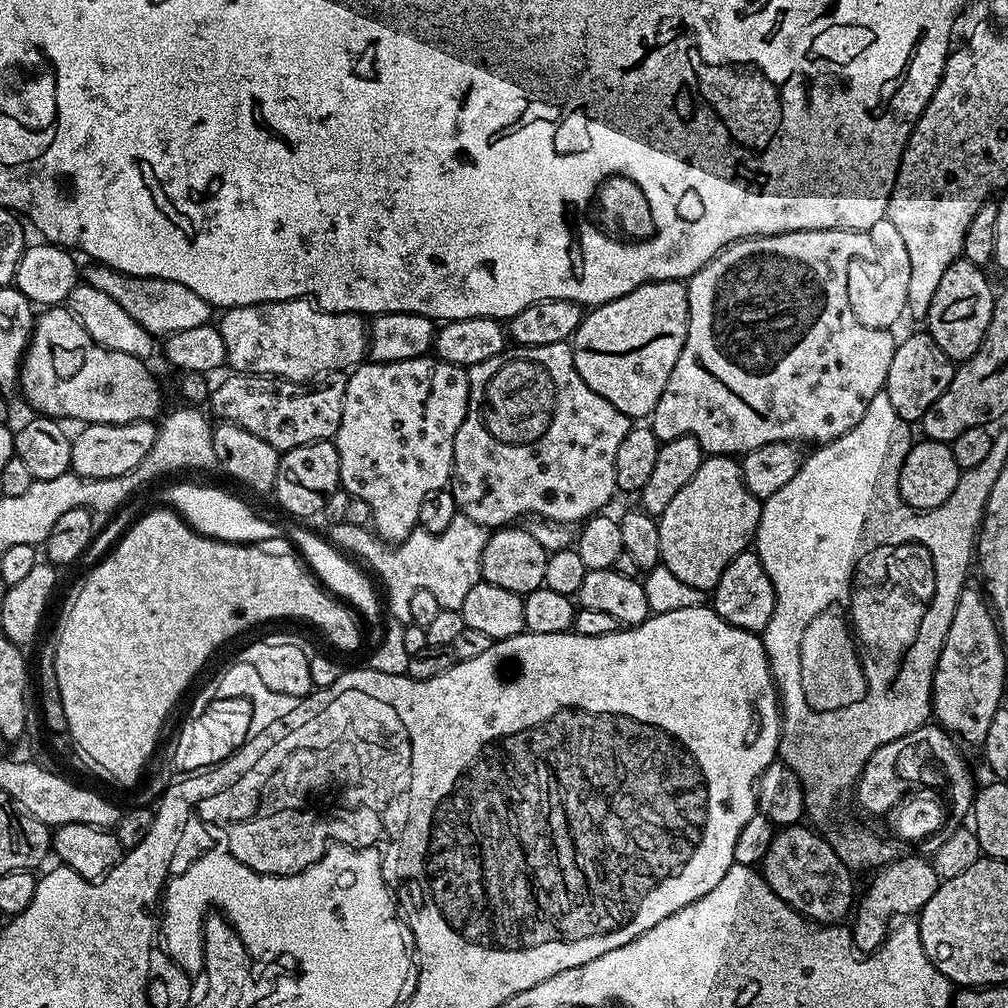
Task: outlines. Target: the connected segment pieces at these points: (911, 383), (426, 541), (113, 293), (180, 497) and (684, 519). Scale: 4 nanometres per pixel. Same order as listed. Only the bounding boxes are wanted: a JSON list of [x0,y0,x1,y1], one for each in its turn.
[[884,330,957,422],[326,514,490,626],[82,262,213,338],[159,484,280,544],[658,455,761,593]]

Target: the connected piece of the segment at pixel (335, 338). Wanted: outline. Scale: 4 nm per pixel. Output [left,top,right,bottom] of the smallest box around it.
[218,298,370,380]

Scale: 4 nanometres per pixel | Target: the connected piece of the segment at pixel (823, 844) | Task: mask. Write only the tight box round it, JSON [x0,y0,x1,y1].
[762,823,854,926]

